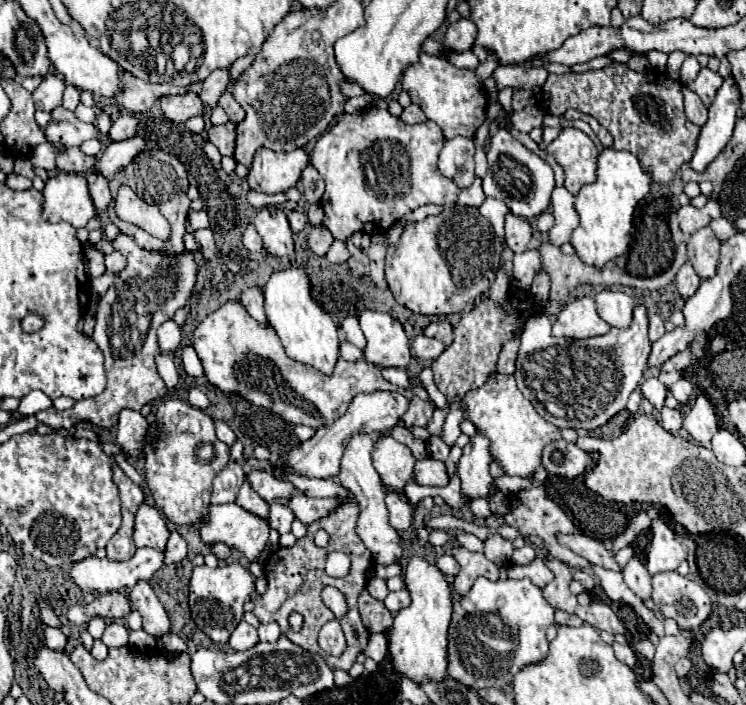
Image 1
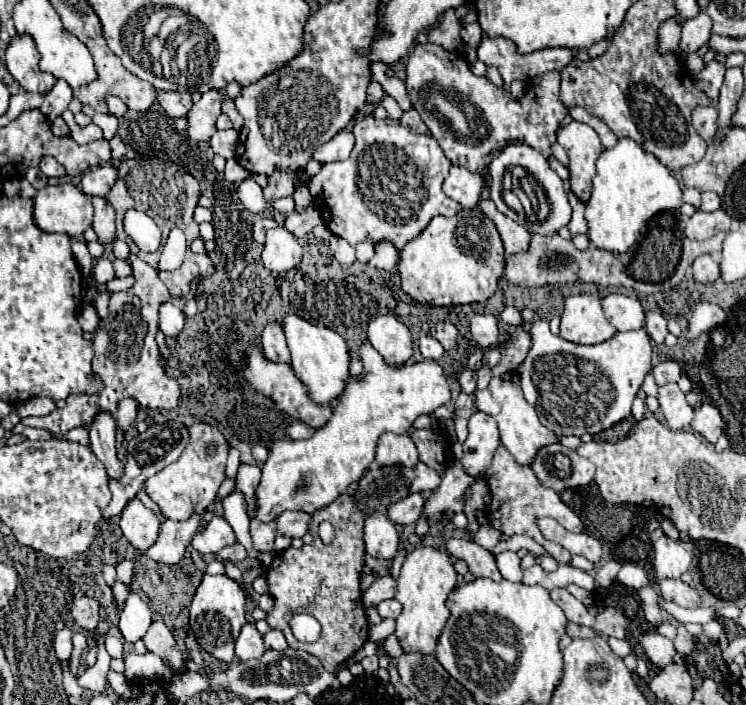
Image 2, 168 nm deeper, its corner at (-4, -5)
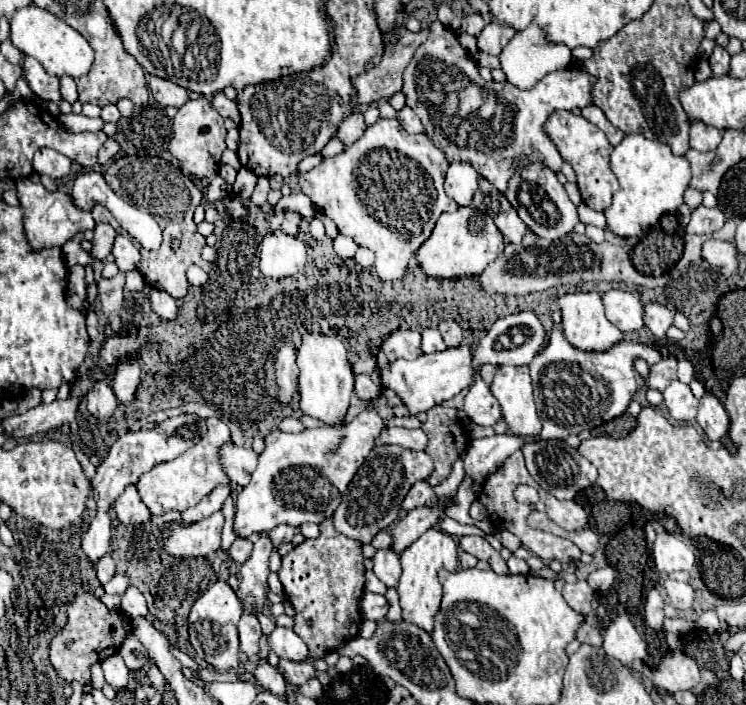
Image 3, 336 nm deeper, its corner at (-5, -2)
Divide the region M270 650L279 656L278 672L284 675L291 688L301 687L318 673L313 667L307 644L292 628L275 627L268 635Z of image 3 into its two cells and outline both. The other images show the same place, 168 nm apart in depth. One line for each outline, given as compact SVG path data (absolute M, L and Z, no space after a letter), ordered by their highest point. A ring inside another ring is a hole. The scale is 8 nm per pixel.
M275 627L268 637L271 652L277 654L280 660L298 663L308 661L308 646L292 628Z
M308 658L304 662L280 661L278 672L284 675L286 683L291 684L291 688L301 687L304 682L310 680L318 673L313 667L313 659Z

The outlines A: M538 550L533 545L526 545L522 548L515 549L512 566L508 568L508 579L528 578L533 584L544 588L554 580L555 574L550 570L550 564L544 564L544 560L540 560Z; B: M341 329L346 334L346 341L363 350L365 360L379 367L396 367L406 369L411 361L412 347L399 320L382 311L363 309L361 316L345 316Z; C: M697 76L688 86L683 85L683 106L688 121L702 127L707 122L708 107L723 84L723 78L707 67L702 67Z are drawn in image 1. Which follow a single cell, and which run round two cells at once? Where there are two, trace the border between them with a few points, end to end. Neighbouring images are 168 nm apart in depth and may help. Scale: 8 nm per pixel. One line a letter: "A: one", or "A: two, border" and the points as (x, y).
A: two, border (538, 555), (527, 563), (512, 565)
B: two, border (359, 318), (359, 326), (366, 341), (363, 350)
C: two, border (686, 86), (701, 99), (707, 108)

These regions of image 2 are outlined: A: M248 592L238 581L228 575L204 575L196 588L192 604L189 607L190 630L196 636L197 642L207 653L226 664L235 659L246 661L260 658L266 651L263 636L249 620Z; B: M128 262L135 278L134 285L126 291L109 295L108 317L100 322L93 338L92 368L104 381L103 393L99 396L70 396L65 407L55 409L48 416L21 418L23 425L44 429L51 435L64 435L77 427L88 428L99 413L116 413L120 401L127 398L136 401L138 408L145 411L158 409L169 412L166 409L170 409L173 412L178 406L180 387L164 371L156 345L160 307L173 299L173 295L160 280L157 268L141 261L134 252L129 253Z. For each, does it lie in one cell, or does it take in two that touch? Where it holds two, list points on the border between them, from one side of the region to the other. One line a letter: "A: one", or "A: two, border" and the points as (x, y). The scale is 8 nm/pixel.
A: two, border (249, 620), (241, 627), (235, 641), (234, 656), (236, 658)
B: one

